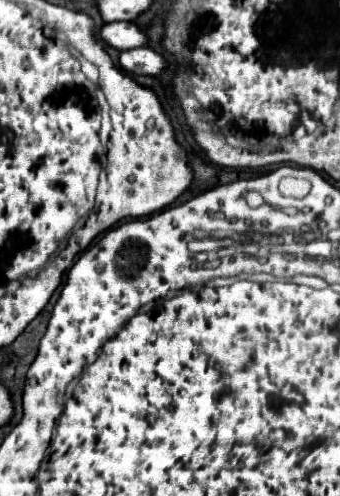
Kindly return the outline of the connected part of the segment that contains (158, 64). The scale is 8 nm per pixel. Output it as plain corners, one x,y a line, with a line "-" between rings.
133,48
119,52
119,64
129,74
157,76
167,68
167,60
151,48

